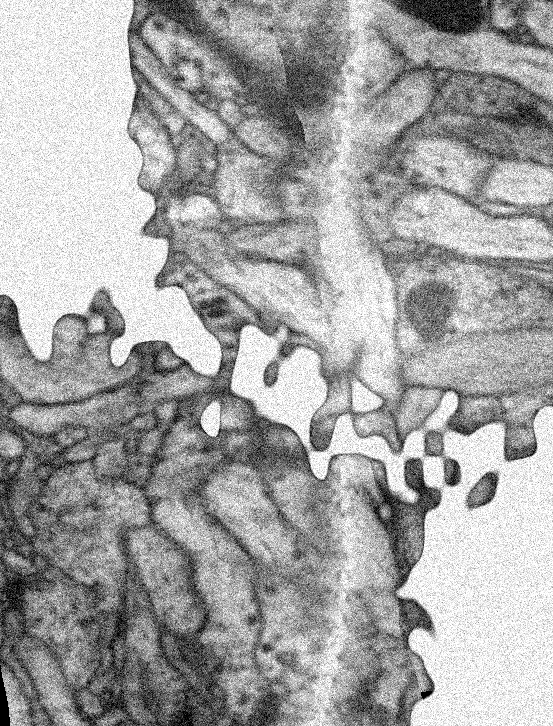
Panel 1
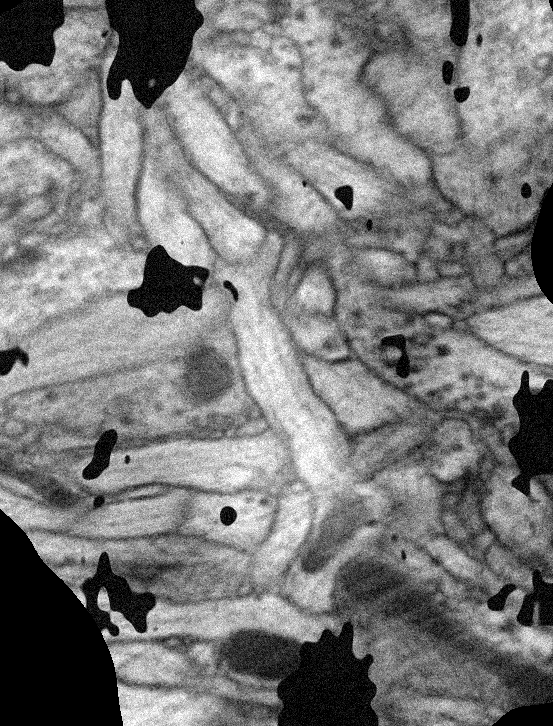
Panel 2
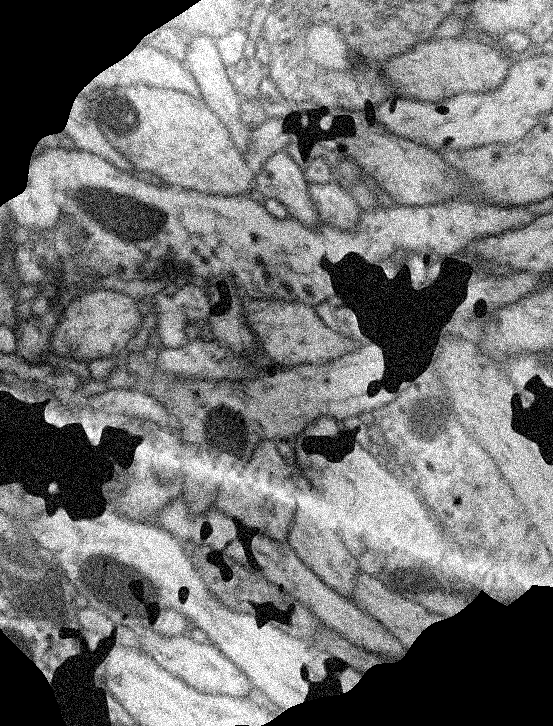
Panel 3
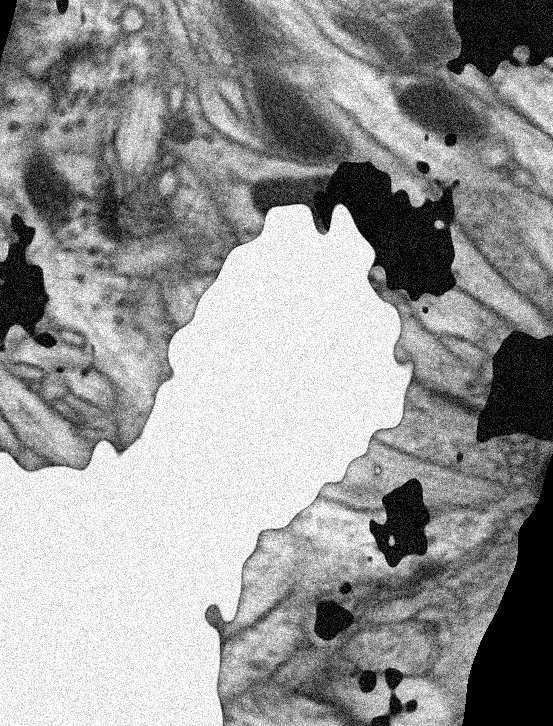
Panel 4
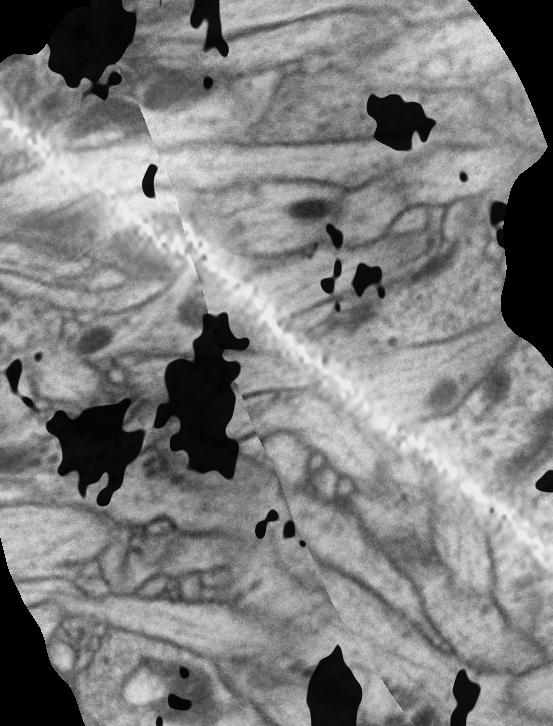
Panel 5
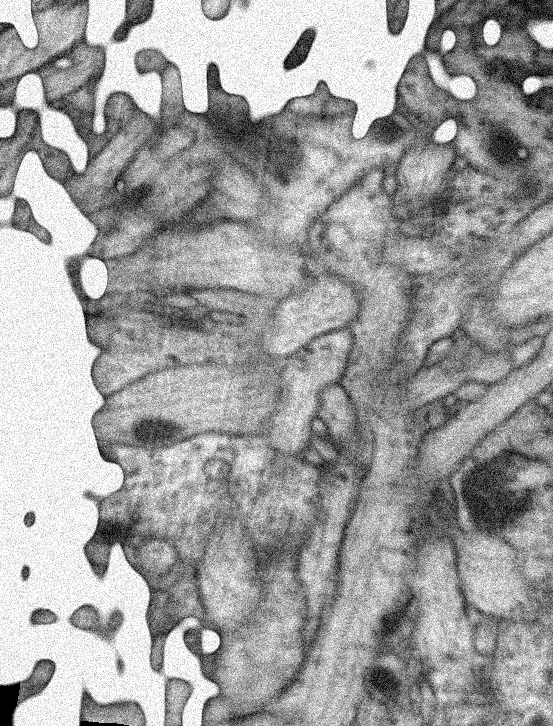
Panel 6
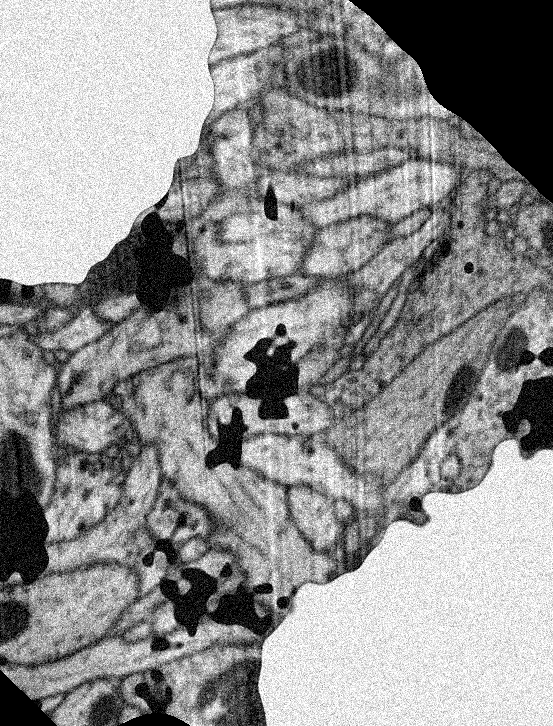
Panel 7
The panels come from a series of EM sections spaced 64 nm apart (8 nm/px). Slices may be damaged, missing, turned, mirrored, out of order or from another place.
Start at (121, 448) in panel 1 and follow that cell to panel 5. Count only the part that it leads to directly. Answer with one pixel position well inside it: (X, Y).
(111, 563)

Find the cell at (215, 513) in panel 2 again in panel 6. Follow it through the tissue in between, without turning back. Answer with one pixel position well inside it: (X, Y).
(173, 166)

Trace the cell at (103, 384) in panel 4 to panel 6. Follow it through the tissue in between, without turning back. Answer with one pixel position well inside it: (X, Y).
(432, 383)

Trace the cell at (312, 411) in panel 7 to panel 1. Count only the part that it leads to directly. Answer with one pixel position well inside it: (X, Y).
(279, 291)

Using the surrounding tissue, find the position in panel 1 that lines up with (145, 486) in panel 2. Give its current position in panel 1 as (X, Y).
(502, 215)

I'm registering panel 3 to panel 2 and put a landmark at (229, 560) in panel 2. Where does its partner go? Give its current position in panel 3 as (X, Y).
(228, 533)

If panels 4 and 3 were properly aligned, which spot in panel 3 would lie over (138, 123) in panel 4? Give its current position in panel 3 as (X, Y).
(102, 319)

